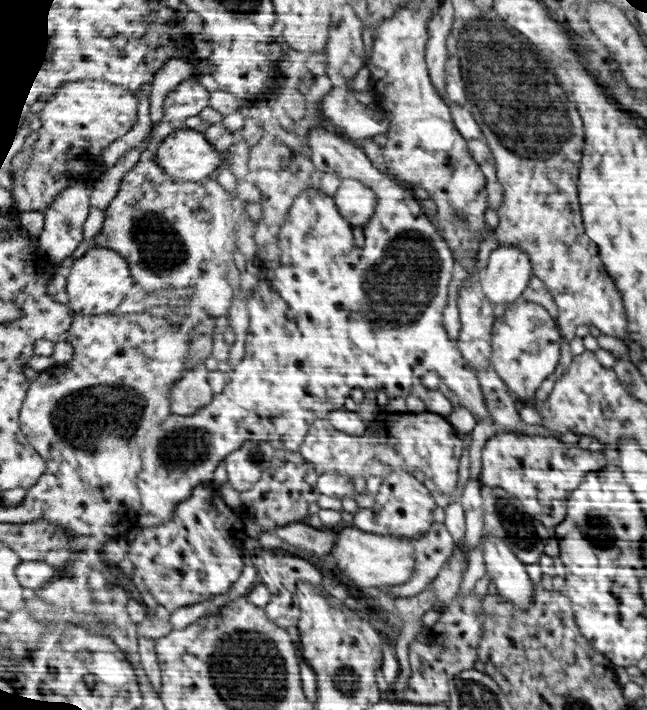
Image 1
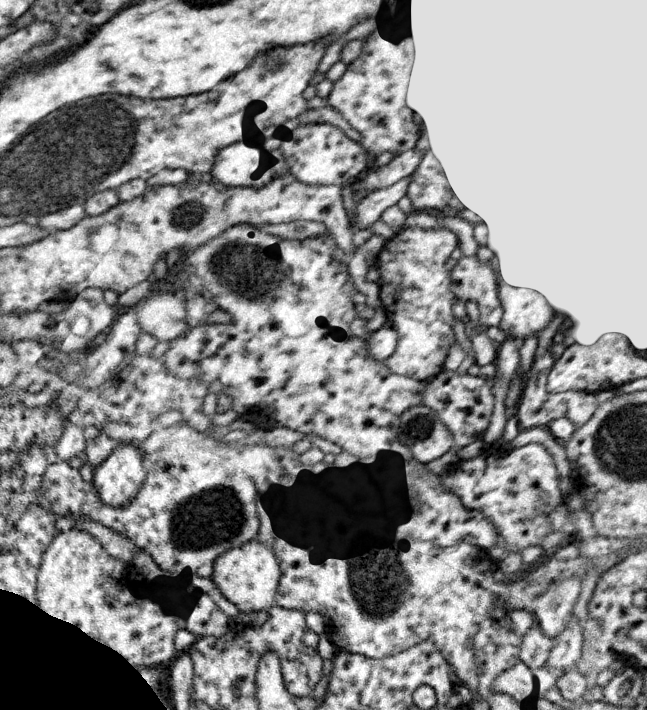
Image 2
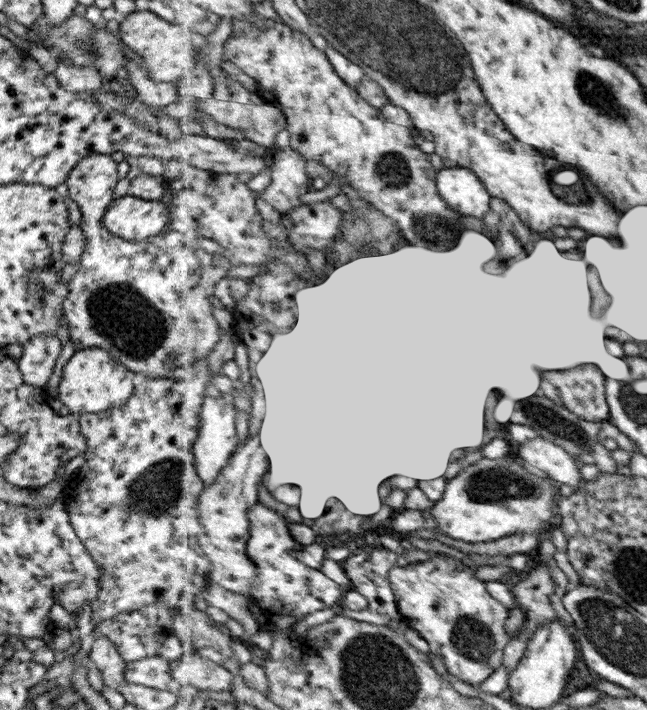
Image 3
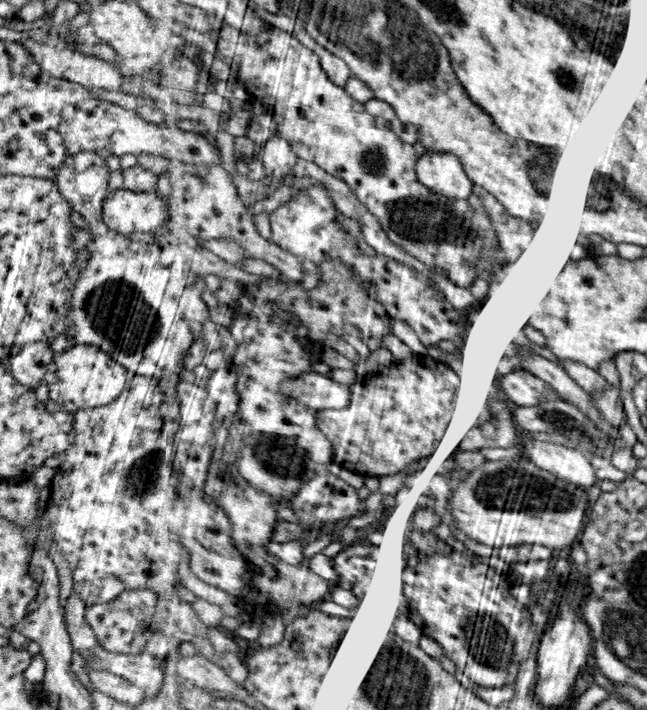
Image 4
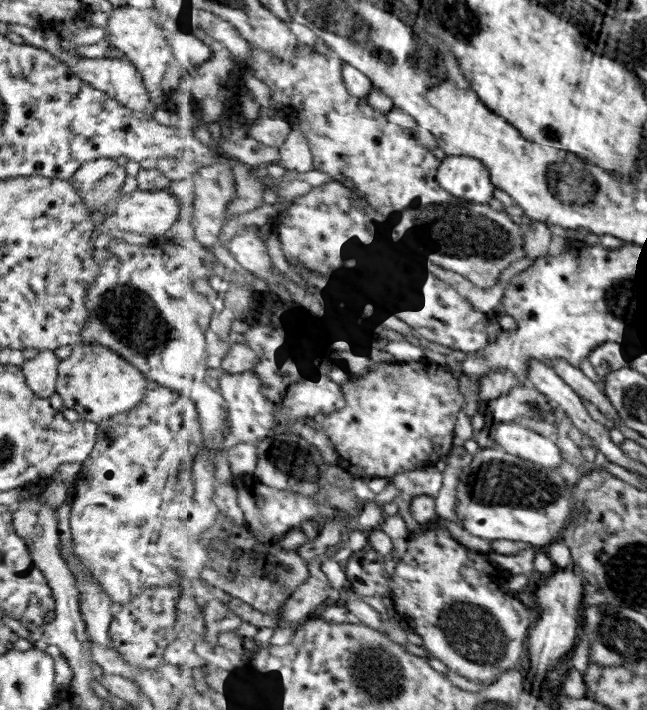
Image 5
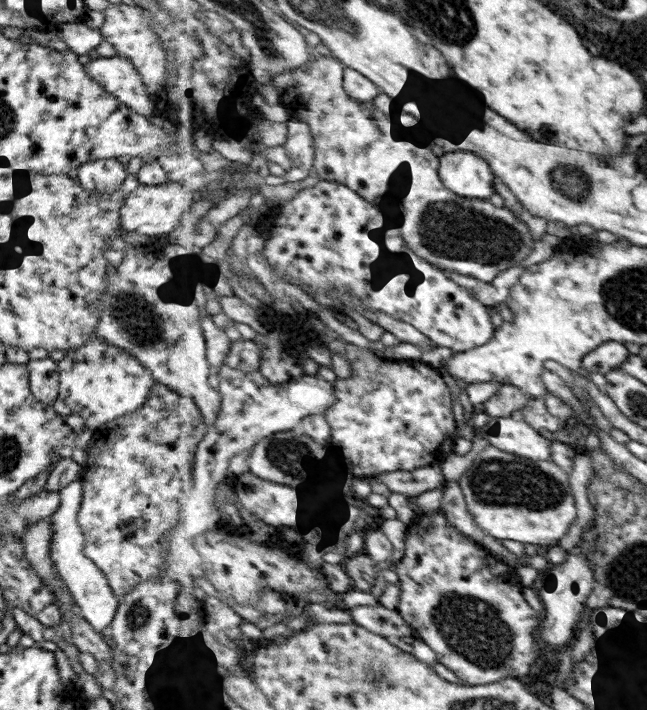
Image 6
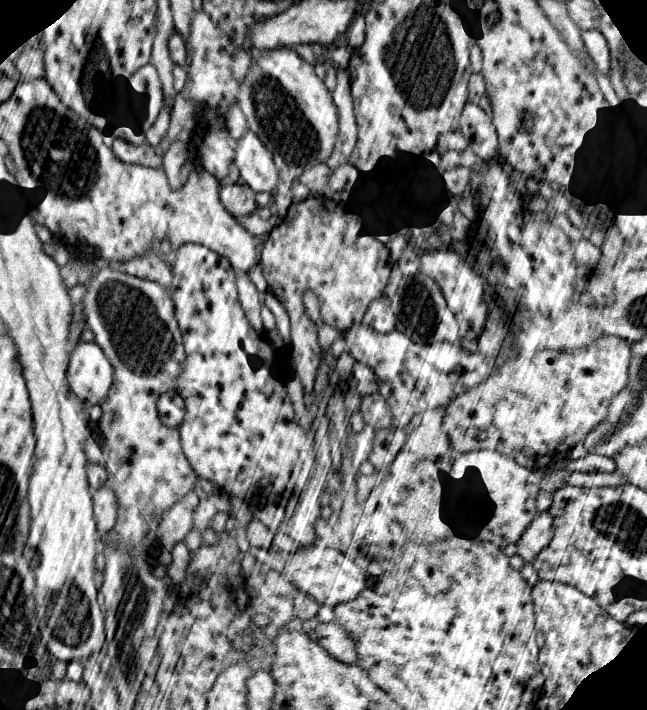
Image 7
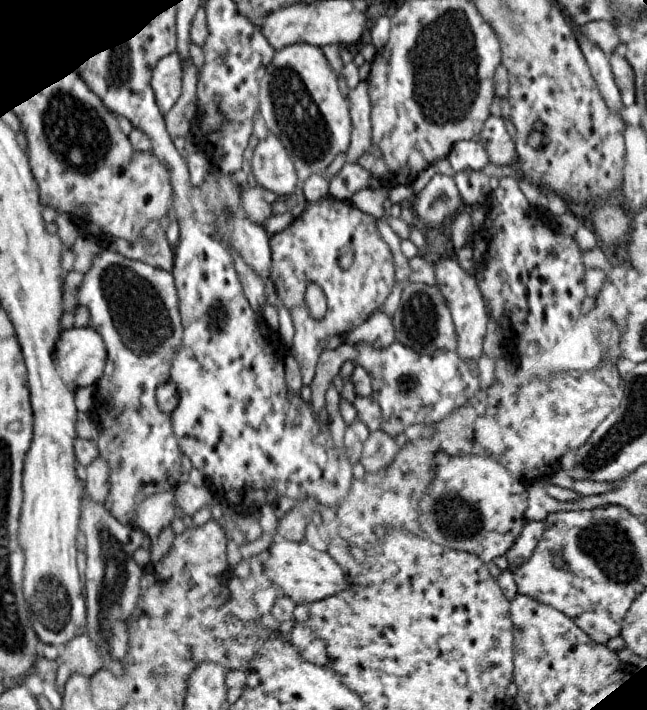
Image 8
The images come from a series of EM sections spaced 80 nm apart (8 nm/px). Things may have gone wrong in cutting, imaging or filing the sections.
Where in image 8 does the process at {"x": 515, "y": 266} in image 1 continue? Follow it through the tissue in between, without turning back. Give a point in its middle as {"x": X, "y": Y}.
{"x": 80, "y": 352}

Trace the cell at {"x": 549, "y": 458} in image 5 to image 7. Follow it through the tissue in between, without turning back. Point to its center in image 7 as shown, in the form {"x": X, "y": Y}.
{"x": 258, "y": 171}

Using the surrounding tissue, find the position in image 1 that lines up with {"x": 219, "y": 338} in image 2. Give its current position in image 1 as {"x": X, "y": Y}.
{"x": 337, "y": 250}

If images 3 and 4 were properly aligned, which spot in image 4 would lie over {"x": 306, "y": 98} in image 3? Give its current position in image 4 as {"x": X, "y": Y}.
{"x": 290, "y": 91}

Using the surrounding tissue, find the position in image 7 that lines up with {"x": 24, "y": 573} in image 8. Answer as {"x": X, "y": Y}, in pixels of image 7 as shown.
{"x": 42, "y": 596}

